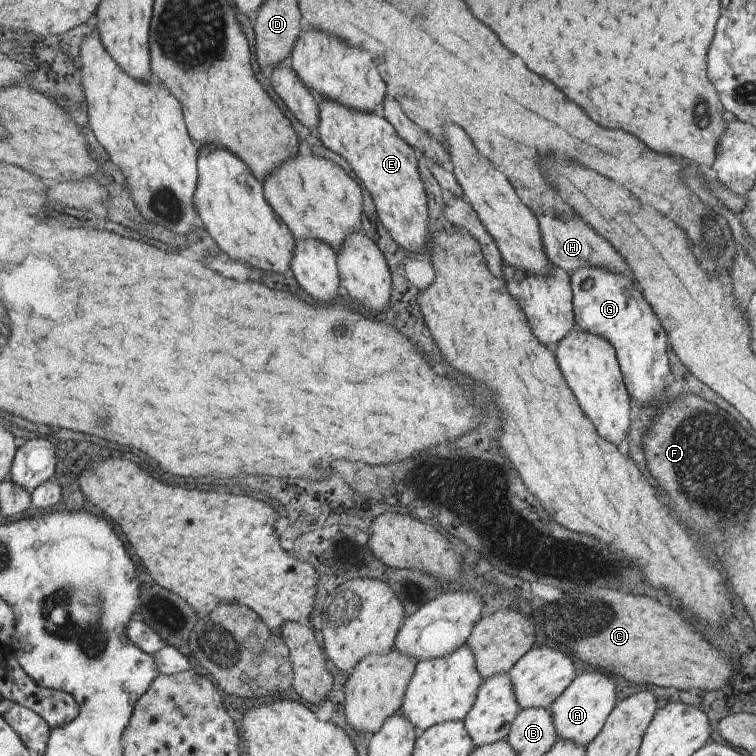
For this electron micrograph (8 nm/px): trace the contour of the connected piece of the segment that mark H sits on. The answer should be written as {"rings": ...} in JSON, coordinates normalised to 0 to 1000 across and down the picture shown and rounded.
{"rings":[[[708,280],[716,300],[718,325],[726,344],[731,351],[739,352],[749,357],[754,364],[761,358],[776,352],[795,352],[803,356],[819,357],[819,360],[835,360],[832,349],[827,347],[827,341],[816,333],[816,328],[811,328],[808,320],[798,317],[798,312],[792,312],[784,302],[779,302],[771,294],[763,294],[761,288],[745,288],[745,286],[734,286],[734,280],[726,280],[724,286],[716,280]]]}

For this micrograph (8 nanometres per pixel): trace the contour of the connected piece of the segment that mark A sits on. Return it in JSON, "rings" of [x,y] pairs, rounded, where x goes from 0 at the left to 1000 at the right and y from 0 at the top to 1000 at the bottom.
{"rings":[[[791,888],[766,889],[758,905],[728,934],[739,978],[774,985],[784,981],[800,963],[817,930],[813,902],[806,894]]]}

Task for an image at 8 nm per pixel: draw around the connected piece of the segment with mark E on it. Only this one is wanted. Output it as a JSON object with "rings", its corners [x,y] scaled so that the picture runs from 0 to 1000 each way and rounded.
{"rings":[[[426,128],[419,132],[423,146],[419,175],[427,190],[466,217],[468,234],[492,257],[499,283],[522,320],[548,336],[561,333],[567,315],[567,272],[546,193],[528,180],[520,164],[495,147],[462,143]]]}

